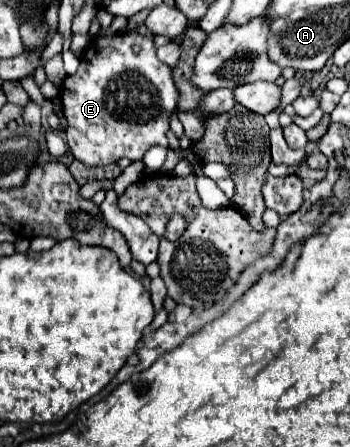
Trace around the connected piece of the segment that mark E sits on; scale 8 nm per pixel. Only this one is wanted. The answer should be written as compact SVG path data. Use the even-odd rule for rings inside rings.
M131 31L117 33L113 37L93 37L81 55L79 69L65 77L59 87L59 99L63 103L63 115L69 121L65 141L75 159L85 165L109 165L123 157L131 161L143 159L149 147L167 147L169 115L177 107L177 87L171 79L171 69L167 63L159 61L155 55L153 39L143 35L133 35ZM133 45L141 45L141 53L133 53Z

